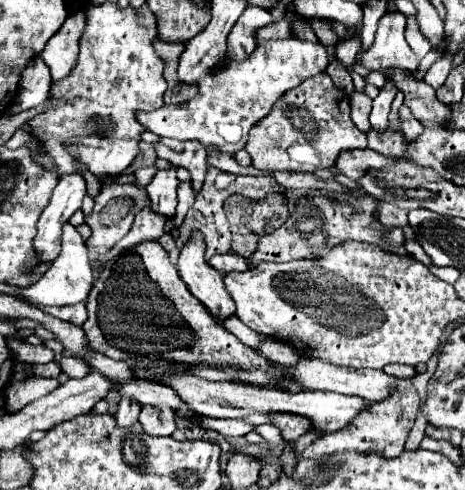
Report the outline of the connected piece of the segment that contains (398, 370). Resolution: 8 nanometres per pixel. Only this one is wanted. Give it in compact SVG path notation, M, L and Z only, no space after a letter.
M387 365L385 373L393 375L393 377L415 377L417 375L415 367L411 367L411 365Z

